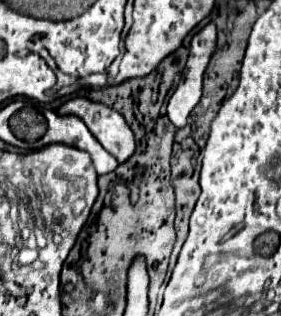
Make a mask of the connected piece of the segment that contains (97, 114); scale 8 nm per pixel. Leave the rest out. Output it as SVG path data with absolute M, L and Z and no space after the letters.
M75 97L61 105L57 113L79 117L95 135L95 139L103 145L103 149L109 151L119 163L125 163L133 155L135 137L119 111L101 103L87 101L83 97Z

